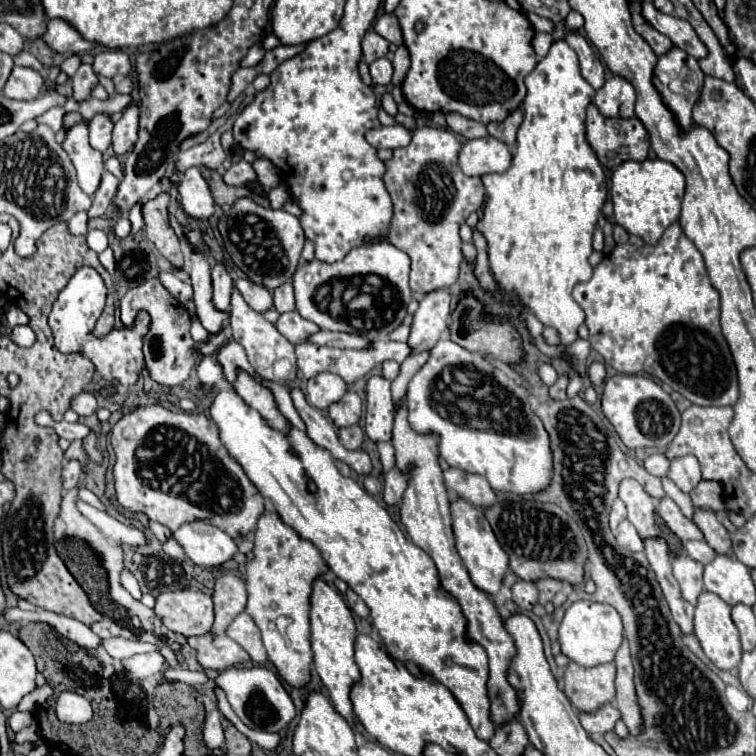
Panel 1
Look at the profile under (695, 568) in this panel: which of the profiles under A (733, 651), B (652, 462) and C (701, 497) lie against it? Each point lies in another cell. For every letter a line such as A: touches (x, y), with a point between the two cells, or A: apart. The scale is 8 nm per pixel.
A: touches (698, 597)
B: apart
C: apart

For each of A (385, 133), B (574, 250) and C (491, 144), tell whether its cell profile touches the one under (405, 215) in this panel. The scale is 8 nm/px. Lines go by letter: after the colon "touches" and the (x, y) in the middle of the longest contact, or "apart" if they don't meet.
A: touches (407, 144)
B: touches (484, 190)
C: touches (461, 168)

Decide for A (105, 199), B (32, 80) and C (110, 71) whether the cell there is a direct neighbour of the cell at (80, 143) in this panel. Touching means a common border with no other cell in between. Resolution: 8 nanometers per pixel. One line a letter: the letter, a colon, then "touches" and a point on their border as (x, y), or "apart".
A: touches (99, 183)
B: apart
C: apart

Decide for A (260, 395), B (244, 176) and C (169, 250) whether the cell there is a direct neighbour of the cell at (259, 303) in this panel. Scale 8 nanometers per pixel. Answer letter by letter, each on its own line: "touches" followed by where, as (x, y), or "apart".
A: apart
B: apart
C: apart

